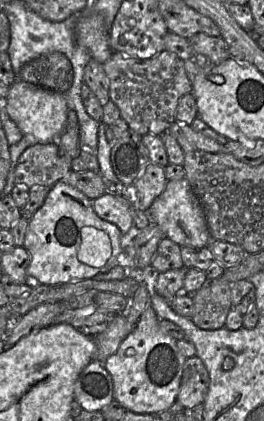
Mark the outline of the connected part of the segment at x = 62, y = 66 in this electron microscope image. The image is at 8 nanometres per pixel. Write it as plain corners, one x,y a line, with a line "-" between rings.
60,52
40,55
26,62
16,81
32,83
38,87
65,93
73,83
73,70
68,58

